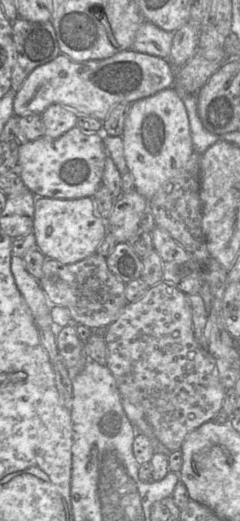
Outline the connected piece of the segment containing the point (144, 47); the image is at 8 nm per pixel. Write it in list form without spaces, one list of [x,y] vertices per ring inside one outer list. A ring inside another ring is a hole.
[[[144,21],[136,32],[131,49],[168,60],[173,37],[174,32],[165,31],[149,21]]]

